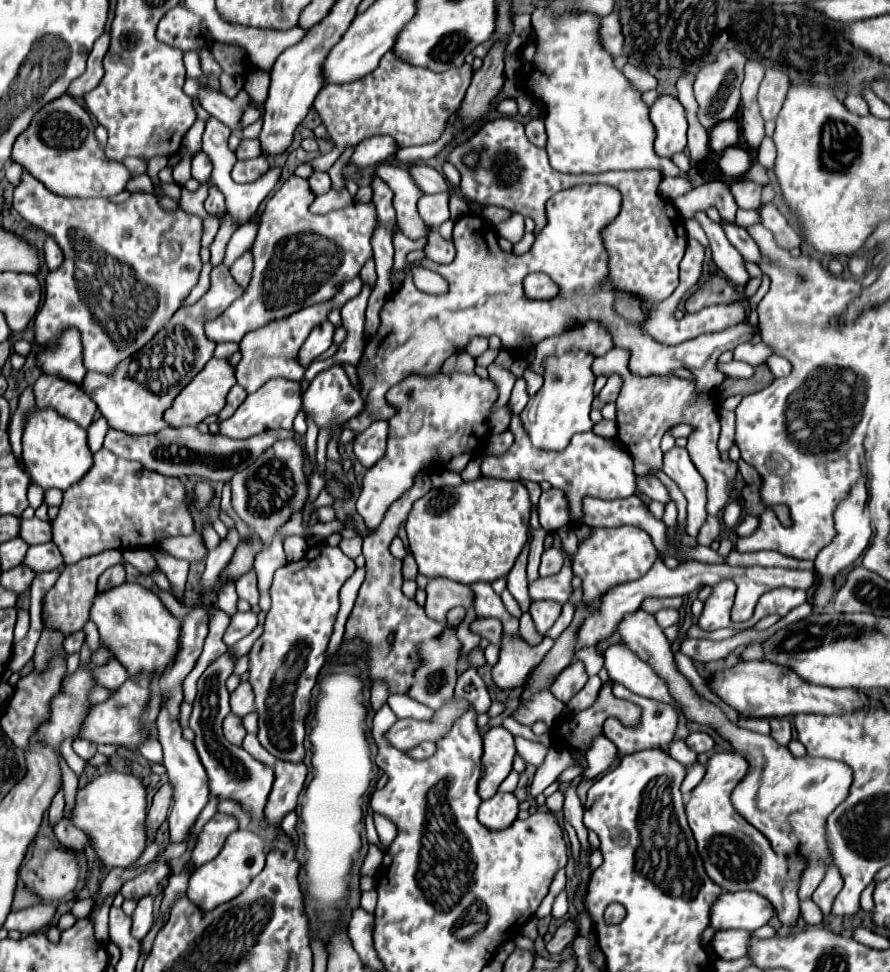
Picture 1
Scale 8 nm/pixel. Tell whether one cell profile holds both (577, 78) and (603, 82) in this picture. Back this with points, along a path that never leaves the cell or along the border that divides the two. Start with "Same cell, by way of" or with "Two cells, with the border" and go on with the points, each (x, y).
Same cell, by way of (590, 83)

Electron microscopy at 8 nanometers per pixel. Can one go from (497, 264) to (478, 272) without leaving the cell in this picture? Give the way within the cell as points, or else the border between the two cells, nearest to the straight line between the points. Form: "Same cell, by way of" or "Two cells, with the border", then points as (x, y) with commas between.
Same cell, by way of (487, 264)

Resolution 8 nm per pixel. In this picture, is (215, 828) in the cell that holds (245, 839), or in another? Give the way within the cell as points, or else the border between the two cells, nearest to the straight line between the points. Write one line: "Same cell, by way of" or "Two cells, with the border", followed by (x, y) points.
Two cells, with the border (197, 867), (201, 867), (203, 864), (213, 860), (213, 858), (216, 858), (221, 848), (223, 848), (227, 836), (232, 831), (238, 830)

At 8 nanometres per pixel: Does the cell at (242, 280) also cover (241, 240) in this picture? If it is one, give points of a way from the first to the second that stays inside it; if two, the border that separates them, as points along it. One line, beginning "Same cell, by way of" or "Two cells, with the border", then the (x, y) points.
Two cells, with the border (230, 267), (235, 263), (235, 260), (238, 260), (239, 258), (241, 258), (241, 256), (243, 256), (243, 254), (246, 254), (248, 251), (250, 251)

